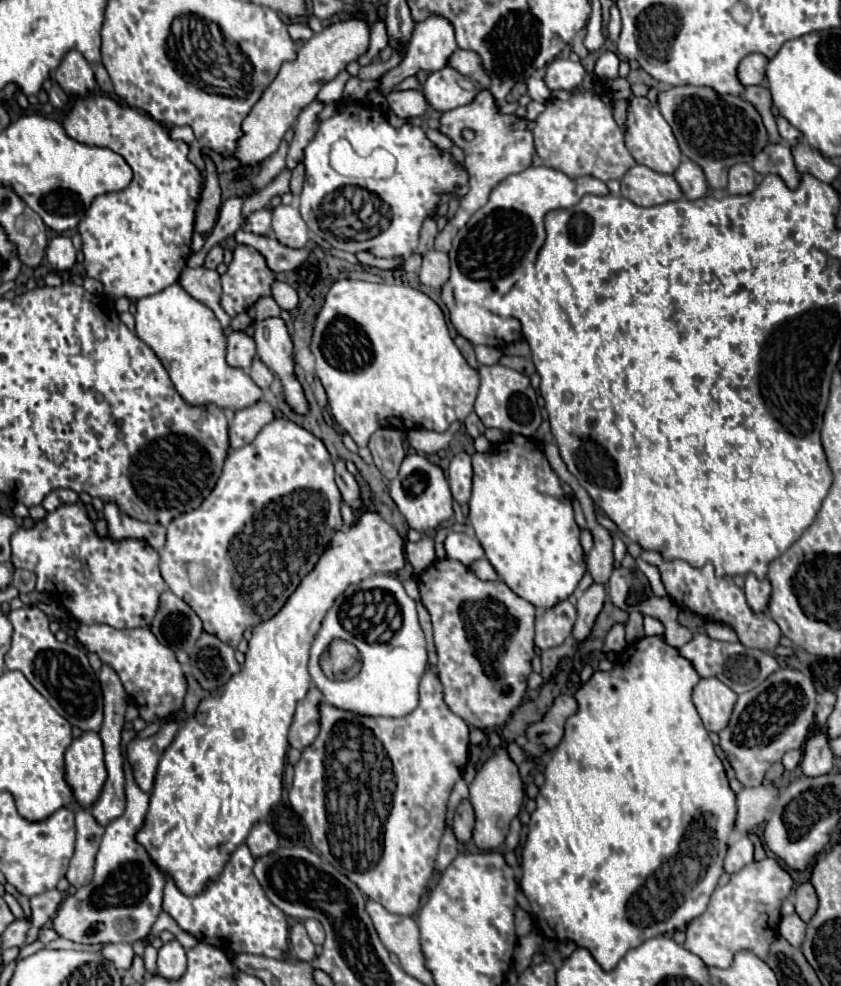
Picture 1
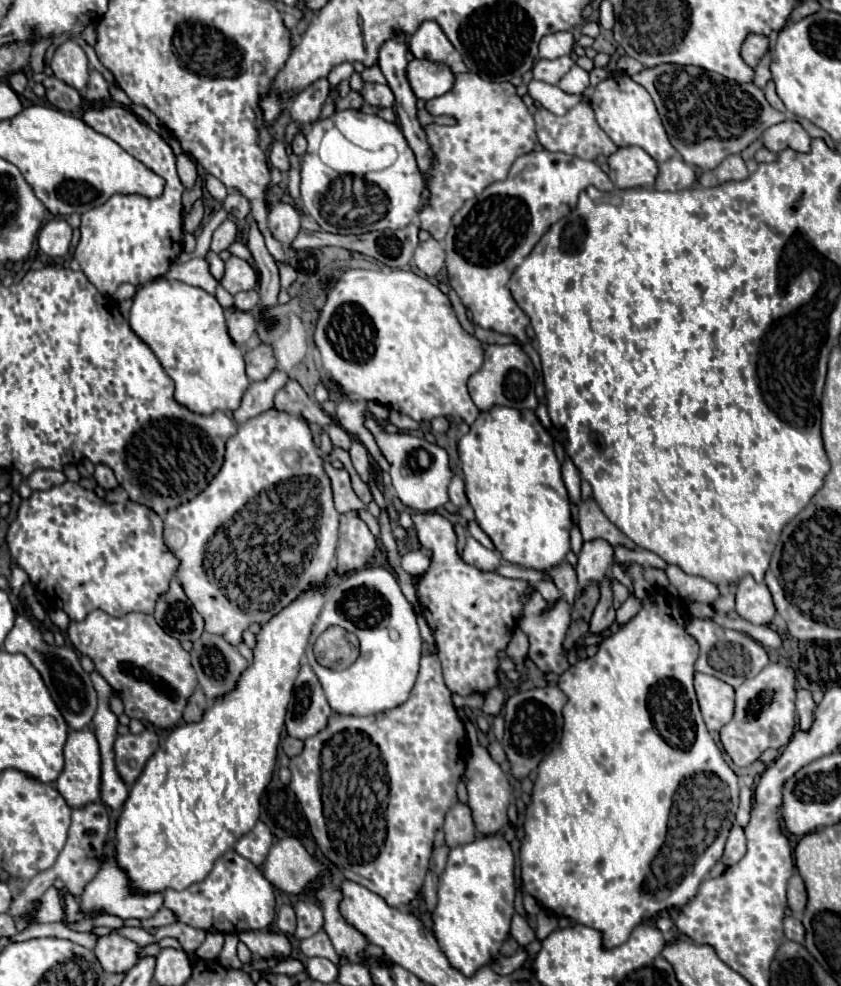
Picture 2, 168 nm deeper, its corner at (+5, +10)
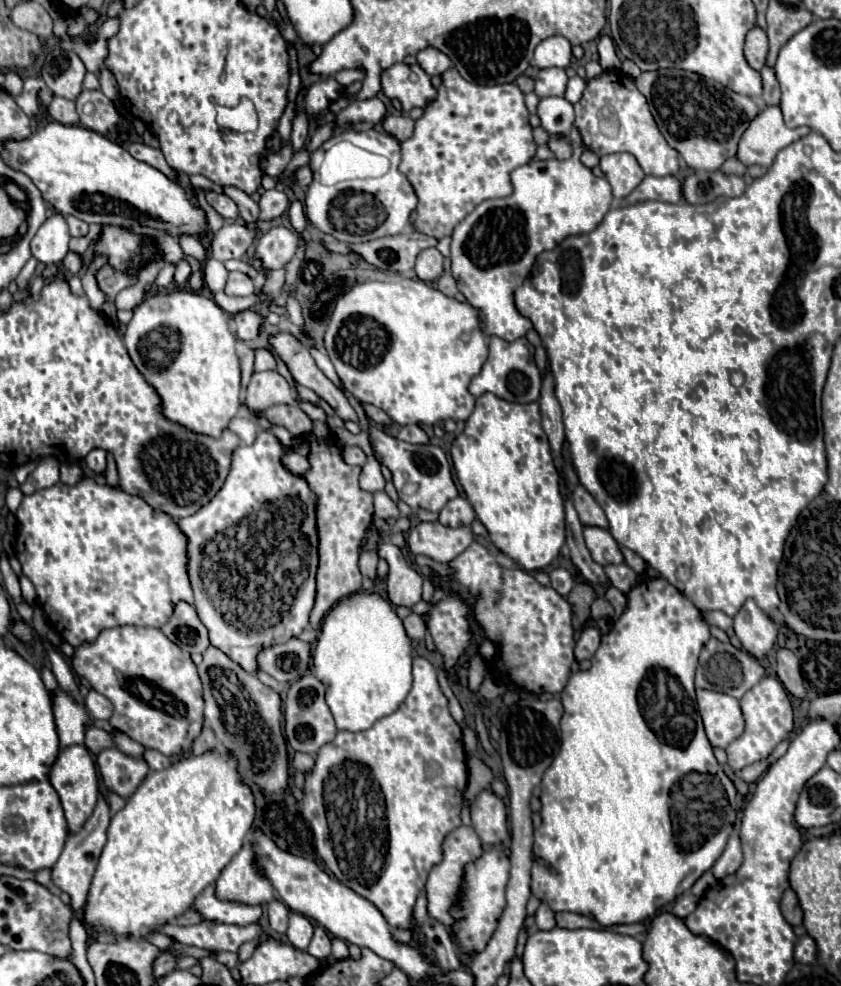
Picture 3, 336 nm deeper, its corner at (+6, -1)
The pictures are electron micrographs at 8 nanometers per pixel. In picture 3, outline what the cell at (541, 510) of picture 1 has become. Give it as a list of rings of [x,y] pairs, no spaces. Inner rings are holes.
[[[492,393],[476,399],[474,413],[450,449],[454,471],[490,541],[526,571],[546,569],[566,543],[564,505],[538,403],[508,403]]]

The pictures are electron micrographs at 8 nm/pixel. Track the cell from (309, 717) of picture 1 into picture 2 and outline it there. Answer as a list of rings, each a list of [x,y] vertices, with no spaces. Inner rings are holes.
[[[307,662],[301,664],[299,676],[293,686],[293,698],[287,706],[287,716],[285,716],[285,728],[289,736],[305,740],[321,732],[329,716],[333,714],[331,706],[327,704],[325,692],[311,670]]]

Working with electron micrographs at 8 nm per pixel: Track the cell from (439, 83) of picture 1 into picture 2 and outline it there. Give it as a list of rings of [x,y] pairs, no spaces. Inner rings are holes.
[[[413,58],[405,68],[407,80],[421,100],[431,100],[435,96],[441,96],[449,92],[453,86],[453,72],[447,64],[437,64],[429,60],[417,60]]]

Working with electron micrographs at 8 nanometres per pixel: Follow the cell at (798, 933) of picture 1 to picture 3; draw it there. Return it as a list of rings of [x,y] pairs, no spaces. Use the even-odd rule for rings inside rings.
[[[802,935],[794,947],[794,959],[798,963],[814,963],[816,961],[816,943],[810,935]]]

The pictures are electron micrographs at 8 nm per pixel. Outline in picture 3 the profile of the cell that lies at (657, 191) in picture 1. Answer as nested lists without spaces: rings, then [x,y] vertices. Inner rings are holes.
[[[628,153],[602,155],[600,169],[604,171],[608,183],[612,185],[612,195],[616,199],[628,197],[644,179],[644,171],[640,163],[636,163],[636,157]]]

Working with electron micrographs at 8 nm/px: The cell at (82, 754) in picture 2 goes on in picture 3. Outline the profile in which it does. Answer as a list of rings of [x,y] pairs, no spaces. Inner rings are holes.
[[[72,745],[72,747],[62,749],[56,763],[52,765],[50,783],[52,783],[52,787],[56,789],[56,793],[62,801],[70,833],[76,833],[84,825],[88,815],[92,815],[92,811],[96,807],[96,799],[100,795],[96,765],[94,765],[94,759],[92,759],[90,751],[84,745]]]

